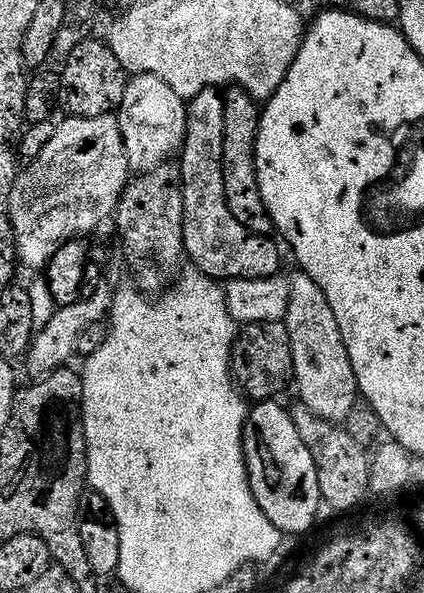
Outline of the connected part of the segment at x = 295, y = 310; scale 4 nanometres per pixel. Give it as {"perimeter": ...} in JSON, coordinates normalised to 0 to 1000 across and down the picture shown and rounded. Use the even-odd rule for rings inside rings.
{"perimeter":[[[700,457],[682,470],[684,516],[670,538],[684,563],[684,589],[691,590],[691,624],[696,627],[693,654],[708,659],[715,686],[726,688],[750,705],[785,712],[811,712],[830,695],[840,675],[844,681],[844,656],[835,637],[835,617],[825,617],[825,597],[816,590],[816,577],[807,570],[807,556],[797,550],[797,536],[788,536],[788,523],[778,523],[778,509],[759,489],[750,489],[750,476],[722,460]]]}

